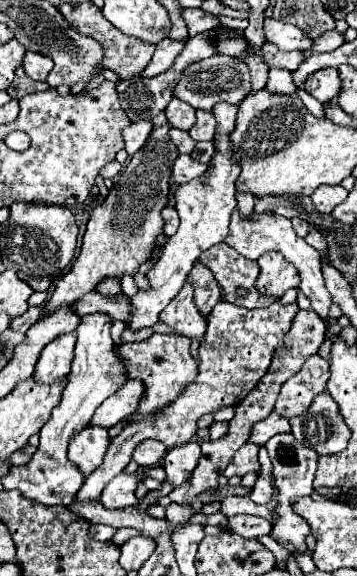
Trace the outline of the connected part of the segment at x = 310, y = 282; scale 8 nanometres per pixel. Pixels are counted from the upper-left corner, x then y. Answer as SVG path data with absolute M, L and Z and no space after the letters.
M239 211L233 213L231 217L231 233L225 239L227 245L235 247L243 257L247 259L259 259L263 253L267 251L277 251L281 253L291 265L297 267L299 275L301 275L301 283L299 283L299 291L303 291L313 305L313 311L319 317L327 317L329 315L329 305L331 305L331 295L323 283L323 273L321 273L321 259L319 259L319 251L313 249L303 237L299 237L293 231L293 225L287 217L281 215L267 215L267 213L253 213L251 217L243 217Z

